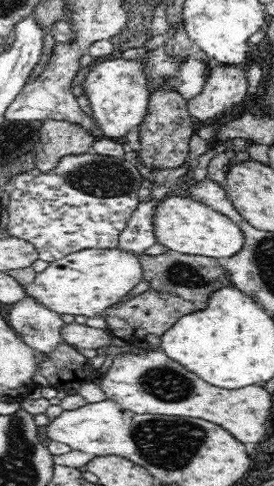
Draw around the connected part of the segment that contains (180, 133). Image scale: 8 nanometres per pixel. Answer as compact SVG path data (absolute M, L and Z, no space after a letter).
M161 85L160 89L155 89L150 96L147 115L139 125L141 149L138 150L138 156L141 163L148 168L161 170L187 164L189 142L196 125L187 108L187 101L175 89L171 89L171 85Z

